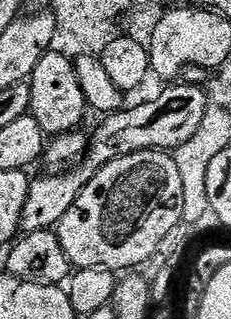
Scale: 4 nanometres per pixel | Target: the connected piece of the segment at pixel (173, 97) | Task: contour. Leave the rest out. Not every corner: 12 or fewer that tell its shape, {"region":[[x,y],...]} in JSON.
{"region":[[197,84],[100,119],[78,165],[30,181],[25,234],[57,227],[111,160],[174,152],[211,98]]}

